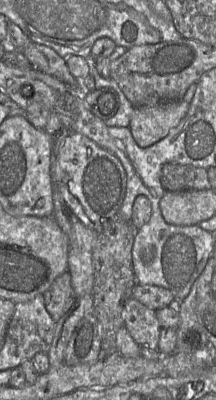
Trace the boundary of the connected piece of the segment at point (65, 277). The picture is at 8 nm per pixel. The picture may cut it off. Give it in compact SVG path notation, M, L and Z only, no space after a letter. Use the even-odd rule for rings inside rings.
M69 271L58 276L44 293L44 303L54 321L66 314L77 300Z

